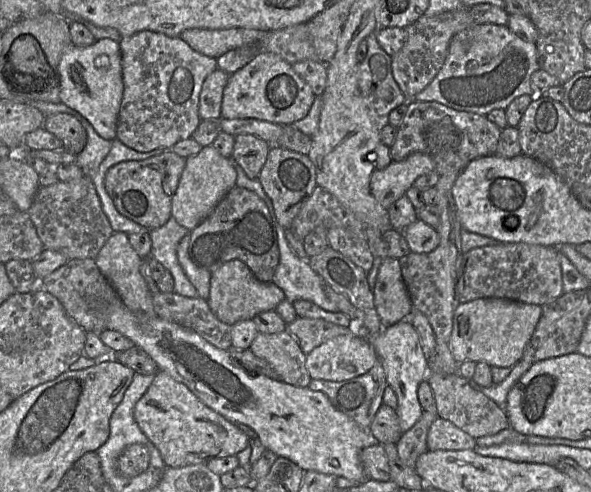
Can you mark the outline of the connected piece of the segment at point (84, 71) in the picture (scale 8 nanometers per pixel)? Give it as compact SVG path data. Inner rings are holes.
M102 38L86 47L72 45L61 56L57 76L60 103L84 116L103 139L116 139L118 115L124 92L119 42Z

